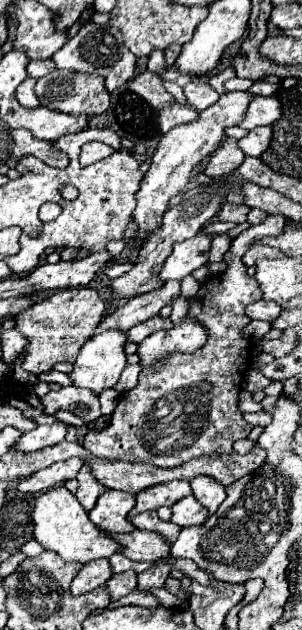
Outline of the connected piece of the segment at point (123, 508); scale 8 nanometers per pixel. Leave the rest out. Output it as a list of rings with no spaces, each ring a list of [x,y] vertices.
[[[106,490],[88,516],[102,532],[126,534],[134,530],[132,522],[128,520],[128,512],[134,508],[134,504],[136,498],[132,494]]]

